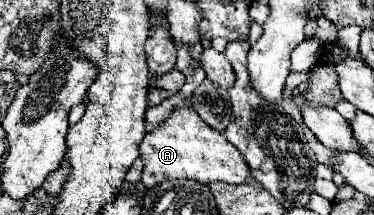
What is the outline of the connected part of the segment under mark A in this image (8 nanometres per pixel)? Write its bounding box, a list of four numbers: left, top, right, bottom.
[140,107,252,189]

